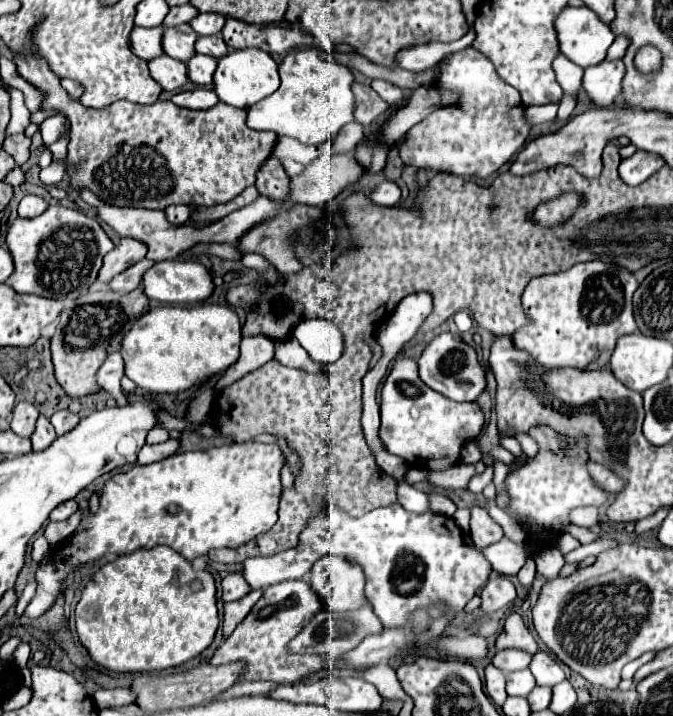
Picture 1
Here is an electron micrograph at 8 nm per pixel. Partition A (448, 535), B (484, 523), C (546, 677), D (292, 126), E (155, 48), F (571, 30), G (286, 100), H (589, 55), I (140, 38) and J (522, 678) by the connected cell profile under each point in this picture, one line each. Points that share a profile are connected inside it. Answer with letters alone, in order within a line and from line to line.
A
B
C
D G
E I
F H
J

